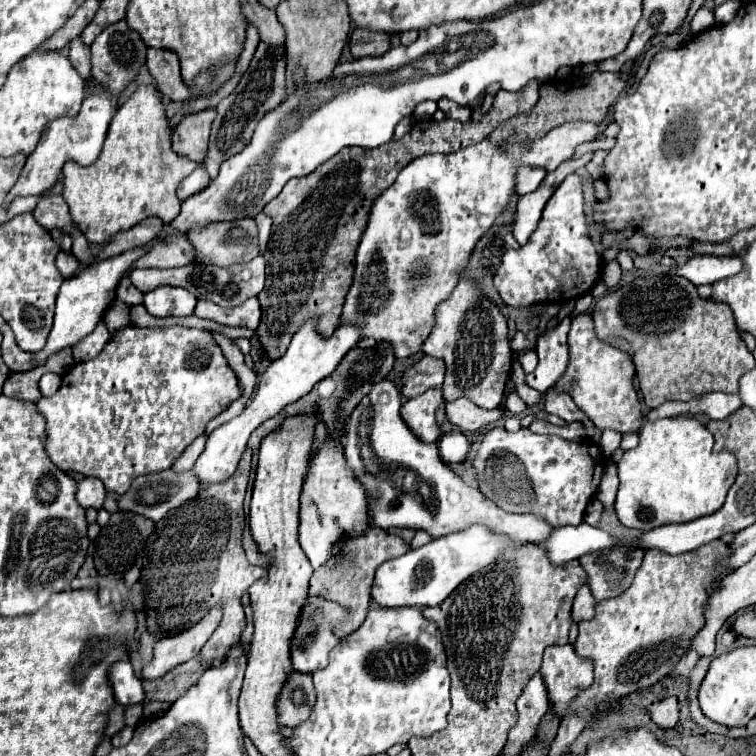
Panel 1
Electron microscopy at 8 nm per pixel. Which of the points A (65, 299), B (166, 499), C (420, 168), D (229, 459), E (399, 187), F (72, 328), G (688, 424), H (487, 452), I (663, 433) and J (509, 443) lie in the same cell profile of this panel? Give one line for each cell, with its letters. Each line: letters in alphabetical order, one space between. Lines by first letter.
A F
B
C E
D
G I
H J

